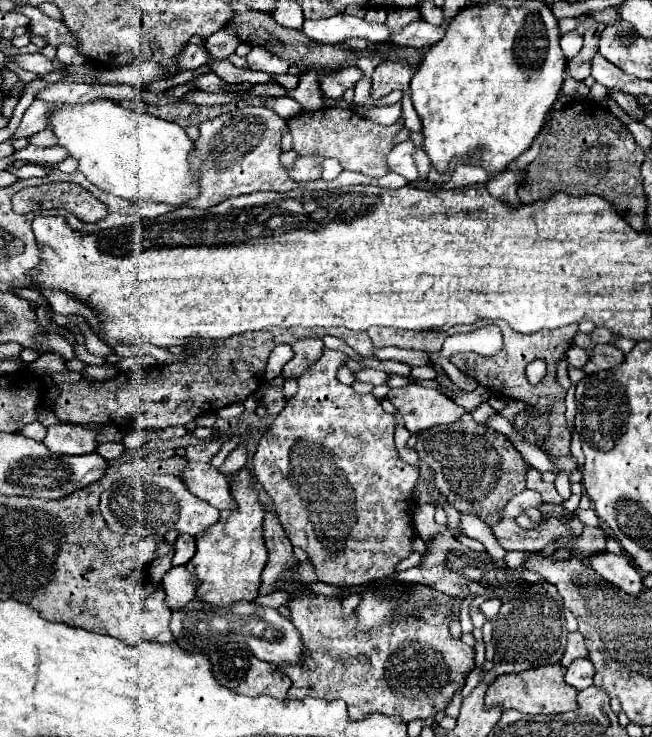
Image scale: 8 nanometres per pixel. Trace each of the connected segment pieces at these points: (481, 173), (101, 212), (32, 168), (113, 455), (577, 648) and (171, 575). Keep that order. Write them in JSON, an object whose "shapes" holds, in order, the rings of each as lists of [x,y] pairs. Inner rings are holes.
{"shapes":[[[[453,159],[452,163],[456,167],[451,179],[443,183],[438,189],[450,190],[471,186],[472,184],[486,184],[490,179],[487,172],[479,166],[463,165],[457,159]]],[[[72,182],[42,184],[34,188],[24,188],[12,196],[12,208],[16,214],[44,212],[52,208],[62,208],[72,212],[82,222],[98,222],[106,218],[106,206],[96,200],[82,186]]],[[[25,164],[20,168],[16,168],[13,165],[9,165],[6,170],[12,172],[19,179],[28,179],[33,177],[44,177],[46,176],[46,170],[44,167],[37,164]]],[[[106,442],[106,444],[100,444],[96,448],[96,452],[104,458],[104,460],[116,460],[122,456],[124,452],[124,446],[120,442]]],[[[580,632],[568,634],[568,646],[566,646],[566,654],[564,654],[562,666],[568,668],[574,660],[586,658],[586,656],[588,656],[588,648],[584,648],[584,636]]],[[[174,566],[164,574],[162,588],[166,592],[166,606],[176,610],[196,596],[198,580],[186,570],[186,566]]]]}

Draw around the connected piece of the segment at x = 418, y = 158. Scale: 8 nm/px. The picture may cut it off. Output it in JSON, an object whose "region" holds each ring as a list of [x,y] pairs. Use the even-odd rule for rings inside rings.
{"region":[[[417,148],[416,152],[414,153],[414,161],[419,170],[419,178],[424,180],[424,178],[428,177],[429,168],[431,168],[431,161],[428,155],[422,150],[421,148]]]}

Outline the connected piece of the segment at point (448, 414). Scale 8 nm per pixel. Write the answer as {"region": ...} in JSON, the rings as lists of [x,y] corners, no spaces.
{"region":[[[420,384],[392,388],[388,400],[402,412],[410,432],[420,432],[436,424],[452,424],[466,414],[462,406],[454,404],[442,392]]]}

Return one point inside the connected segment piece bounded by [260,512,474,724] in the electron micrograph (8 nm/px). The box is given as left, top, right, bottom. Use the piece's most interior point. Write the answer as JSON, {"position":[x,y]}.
{"position":[408,668]}

